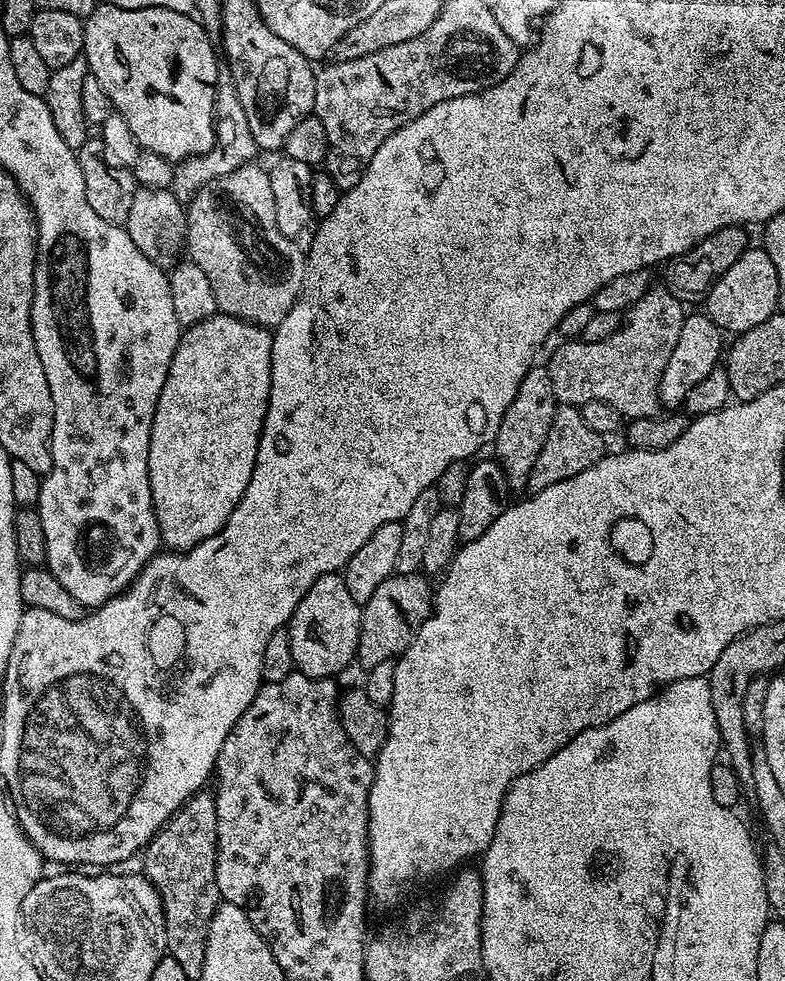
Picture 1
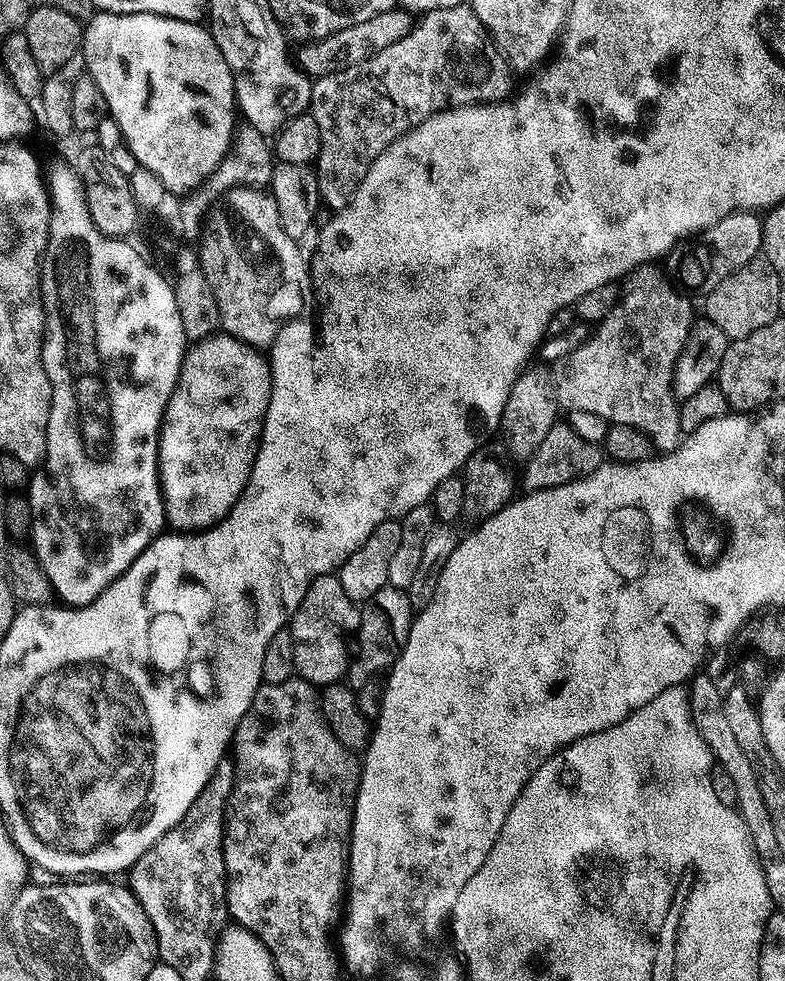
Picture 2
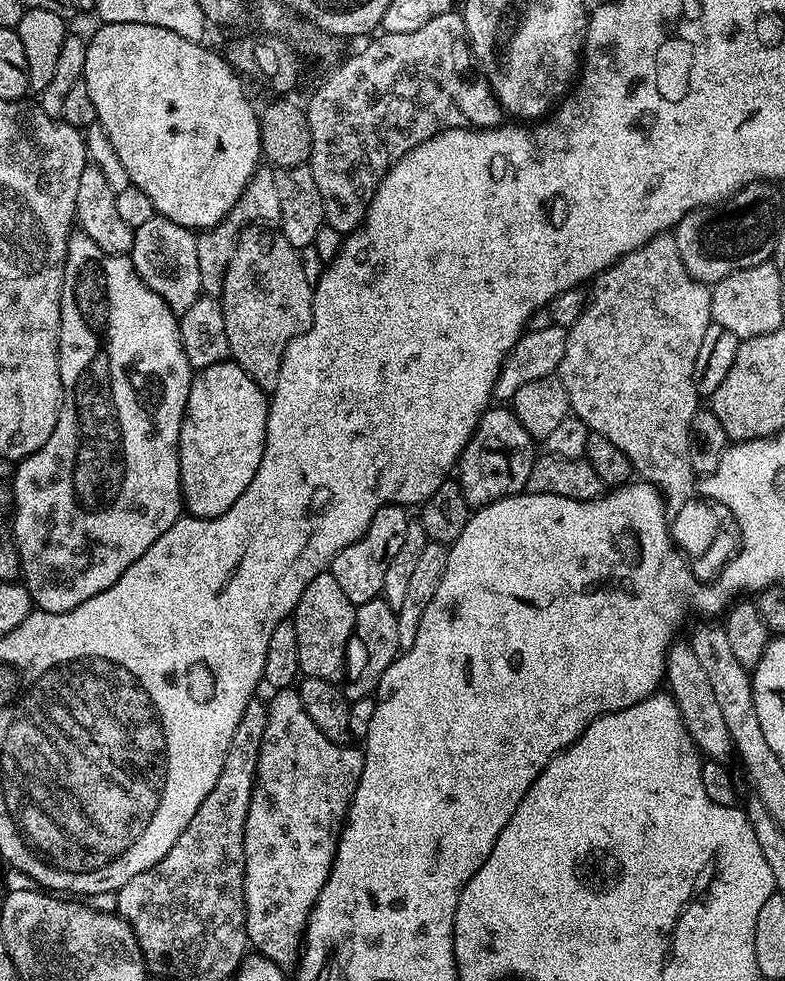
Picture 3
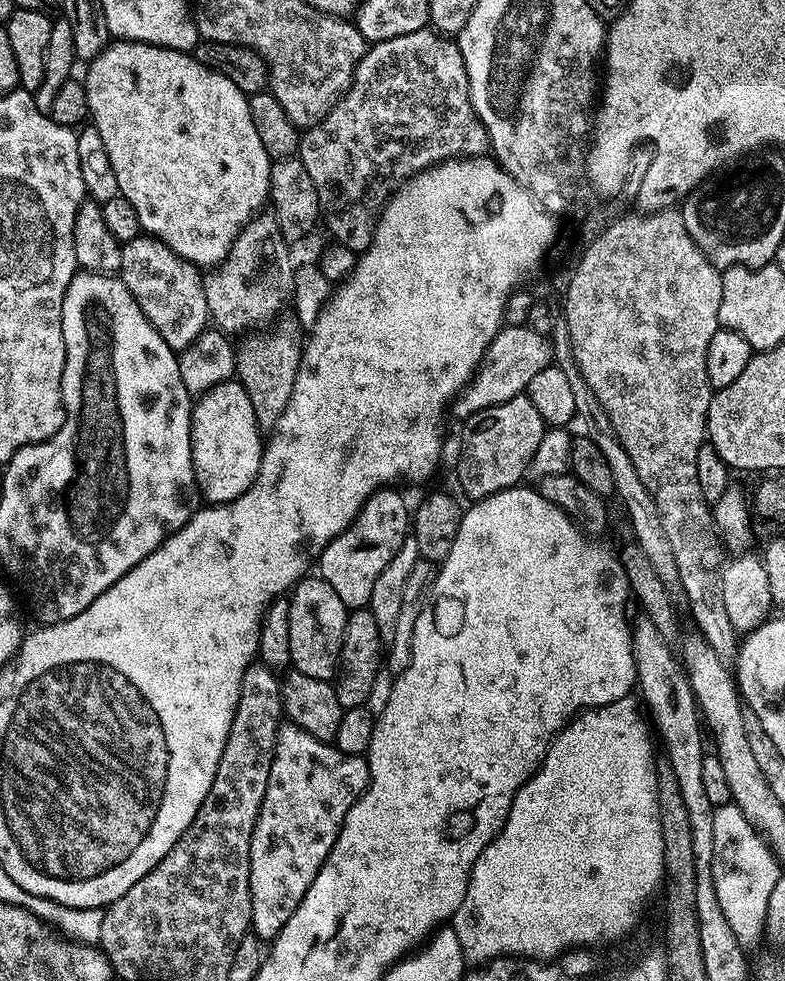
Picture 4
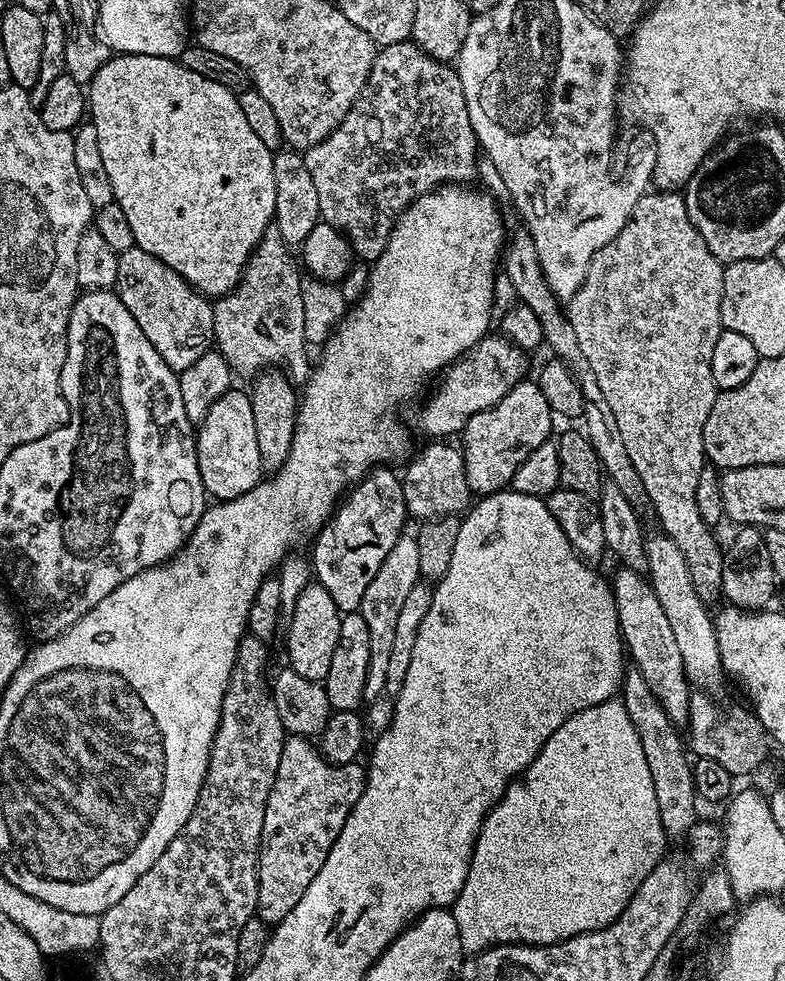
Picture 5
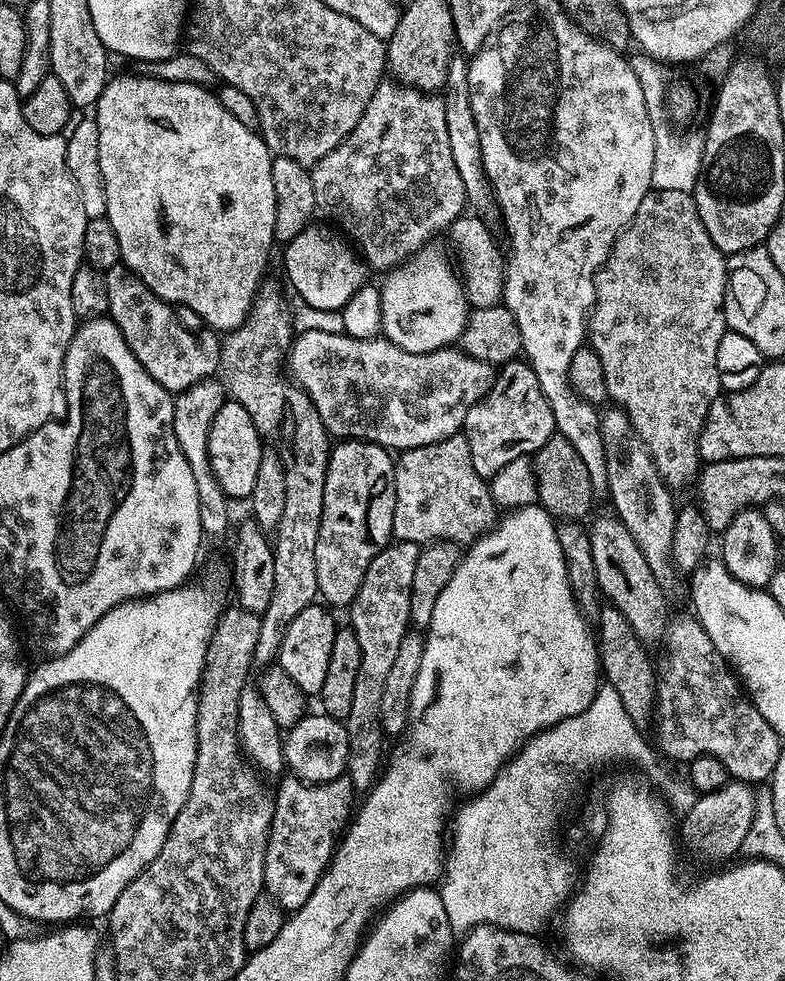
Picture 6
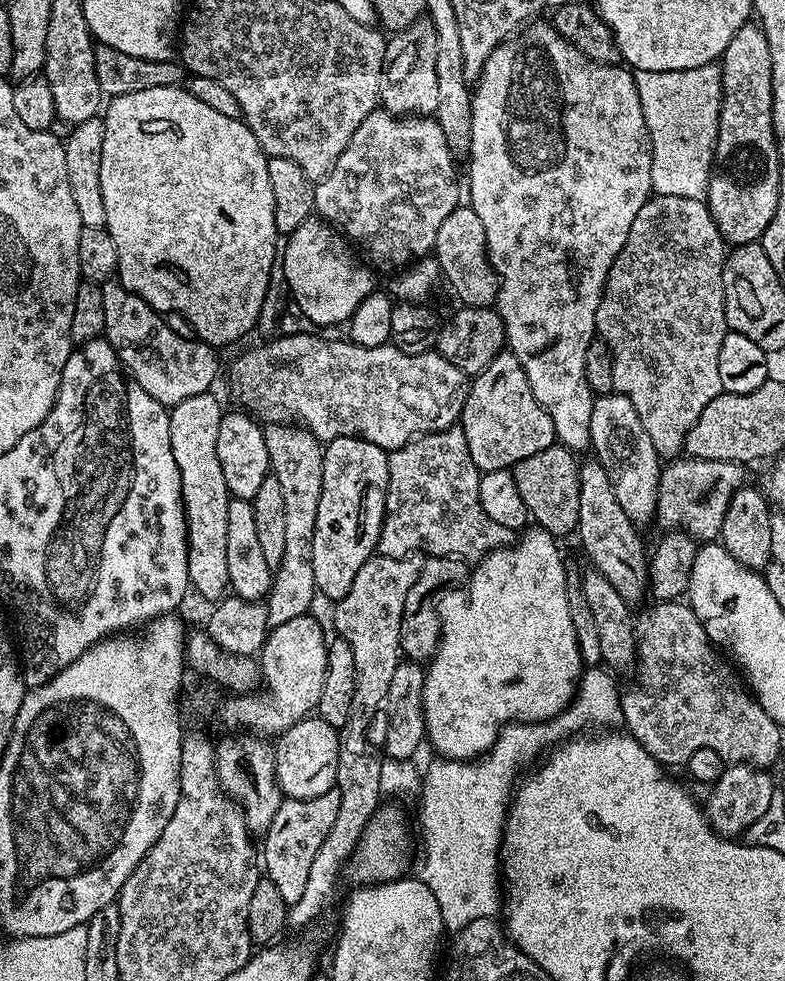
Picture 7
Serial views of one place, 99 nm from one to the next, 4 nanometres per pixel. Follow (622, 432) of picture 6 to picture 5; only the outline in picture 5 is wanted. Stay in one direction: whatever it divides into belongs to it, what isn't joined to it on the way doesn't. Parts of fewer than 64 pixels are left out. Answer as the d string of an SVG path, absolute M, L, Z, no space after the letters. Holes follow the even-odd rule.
M663 534L649 535L644 542L646 562L648 563L647 579L650 581L658 603L666 614L670 627L674 630L675 641L685 663L685 673L691 687L696 690L713 690L720 684L720 676L725 675L720 661L718 638L713 613L708 613L706 602L698 598L694 584L690 578L690 570L686 566L686 558L682 558L682 550L674 546L674 542Z

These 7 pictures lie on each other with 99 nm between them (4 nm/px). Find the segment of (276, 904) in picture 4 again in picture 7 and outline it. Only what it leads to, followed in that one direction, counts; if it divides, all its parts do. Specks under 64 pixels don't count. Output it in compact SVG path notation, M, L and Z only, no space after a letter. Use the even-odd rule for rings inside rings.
M333 790L326 794L318 794L318 798L305 800L281 799L278 814L274 814L274 822L270 822L268 831L263 833L262 868L270 882L278 886L287 905L298 902L306 890L306 881L310 879L310 865L322 842L326 842L326 834L330 834L330 826L334 826L334 818L338 818L339 792Z

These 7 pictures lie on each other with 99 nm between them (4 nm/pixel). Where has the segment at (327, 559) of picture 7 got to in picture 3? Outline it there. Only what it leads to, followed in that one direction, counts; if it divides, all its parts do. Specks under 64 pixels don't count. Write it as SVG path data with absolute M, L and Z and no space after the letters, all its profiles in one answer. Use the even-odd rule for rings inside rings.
M388 504L382 510L378 510L370 526L366 526L362 538L346 546L346 550L342 550L333 558L330 565L332 577L338 581L342 594L346 594L346 598L350 598L354 606L370 602L381 595L382 582L386 582L386 569L390 566L394 554L402 550L402 542L406 542L406 530L410 523L408 512L407 507L398 504Z

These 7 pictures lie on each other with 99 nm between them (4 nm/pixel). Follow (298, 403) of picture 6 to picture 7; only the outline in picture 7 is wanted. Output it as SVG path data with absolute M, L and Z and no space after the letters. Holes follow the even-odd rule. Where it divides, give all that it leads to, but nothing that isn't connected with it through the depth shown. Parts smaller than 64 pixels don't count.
M280 422L269 423L264 428L266 438L266 454L270 475L278 478L282 485L284 508L286 509L286 555L282 558L282 566L274 570L272 589L266 597L268 605L269 629L282 626L282 622L290 622L290 618L309 615L312 599L318 593L314 582L314 521L318 518L318 498L322 498L322 462L324 461L324 444L316 435L303 426L283 428Z

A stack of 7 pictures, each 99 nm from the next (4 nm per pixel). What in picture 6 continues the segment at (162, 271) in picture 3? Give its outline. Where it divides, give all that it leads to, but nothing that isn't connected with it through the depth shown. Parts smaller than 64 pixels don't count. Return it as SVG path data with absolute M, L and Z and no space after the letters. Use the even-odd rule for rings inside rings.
M122 262L113 266L106 273L104 281L108 295L107 315L118 326L118 330L122 330L122 338L126 338L134 358L138 358L138 362L142 362L142 366L150 374L150 378L154 378L154 382L158 382L165 390L175 394L185 392L186 389L194 386L200 380L207 380L217 375L222 340L215 331L204 330L200 336L200 340L204 344L199 344L195 334L176 317L177 309L173 305L167 304L162 298L158 298L158 294L150 291L142 282L142 278L138 278Z

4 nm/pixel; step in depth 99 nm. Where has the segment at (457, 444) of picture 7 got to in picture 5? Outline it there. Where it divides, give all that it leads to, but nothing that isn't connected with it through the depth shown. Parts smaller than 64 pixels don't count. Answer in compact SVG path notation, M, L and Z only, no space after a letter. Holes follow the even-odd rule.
M432 442L429 448L424 448L416 456L416 461L402 472L404 486L404 505L408 508L408 515L416 522L438 520L441 516L456 516L467 513L473 503L474 494L466 482L466 470L464 469L464 454L459 447L451 448L448 442Z

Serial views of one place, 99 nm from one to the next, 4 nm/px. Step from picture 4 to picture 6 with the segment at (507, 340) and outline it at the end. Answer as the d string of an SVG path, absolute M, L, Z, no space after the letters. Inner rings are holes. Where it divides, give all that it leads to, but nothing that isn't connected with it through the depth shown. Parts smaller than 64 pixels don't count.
M312 328L301 336L299 333L286 357L291 379L314 402L329 437L341 441L364 440L367 444L381 444L389 450L430 446L457 435L463 429L469 408L474 407L492 388L493 365L469 356L459 347L449 346L433 352L407 352L387 338L354 338L345 336L343 331L335 331Z

